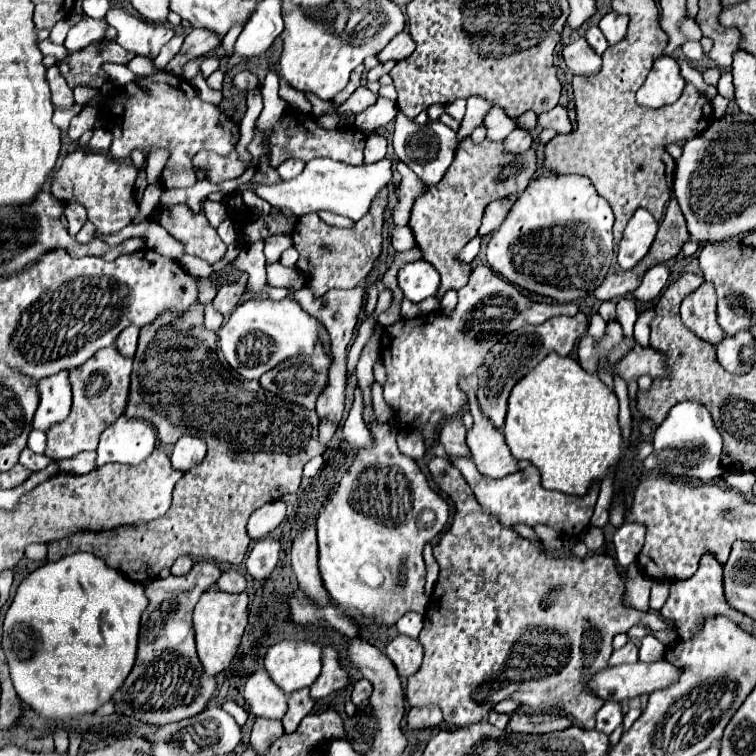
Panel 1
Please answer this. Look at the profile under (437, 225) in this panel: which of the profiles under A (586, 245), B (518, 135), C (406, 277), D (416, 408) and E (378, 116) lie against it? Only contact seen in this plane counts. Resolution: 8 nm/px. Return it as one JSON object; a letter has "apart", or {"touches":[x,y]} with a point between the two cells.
{"A":{"touches":[524,188]},"B":{"touches":[514,154]},"C":{"touches":[437,270]},"D":{"touches":[467,281]},"E":"apart"}

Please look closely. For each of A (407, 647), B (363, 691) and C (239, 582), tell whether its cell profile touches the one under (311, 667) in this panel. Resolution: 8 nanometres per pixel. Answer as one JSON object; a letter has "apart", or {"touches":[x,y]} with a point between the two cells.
{"A":"apart","B":"apart","C":"apart"}

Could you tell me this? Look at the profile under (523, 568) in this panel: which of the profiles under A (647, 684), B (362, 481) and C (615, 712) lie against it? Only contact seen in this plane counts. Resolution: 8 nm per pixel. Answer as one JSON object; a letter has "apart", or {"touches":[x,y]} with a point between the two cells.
{"A":{"touches":[590,681]},"B":{"touches":[427,605]},"C":{"touches":[596,712]}}

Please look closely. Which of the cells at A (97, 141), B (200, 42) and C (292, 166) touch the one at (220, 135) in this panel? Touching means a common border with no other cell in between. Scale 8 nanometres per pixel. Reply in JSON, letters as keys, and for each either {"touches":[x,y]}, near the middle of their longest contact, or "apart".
{"A":{"touches":[111,141]},"B":{"touches":[170,73]},"C":"apart"}

